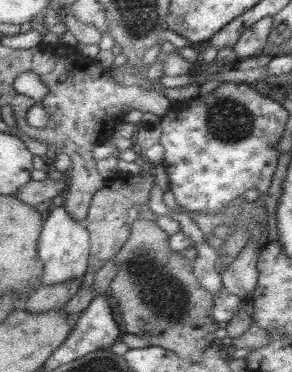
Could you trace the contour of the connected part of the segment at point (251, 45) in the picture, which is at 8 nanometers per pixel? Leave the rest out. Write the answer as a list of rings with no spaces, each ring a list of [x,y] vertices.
[[[272,17],[262,18],[241,33],[232,48],[238,60],[260,55],[263,52],[263,49],[268,45],[267,36],[272,21]]]

